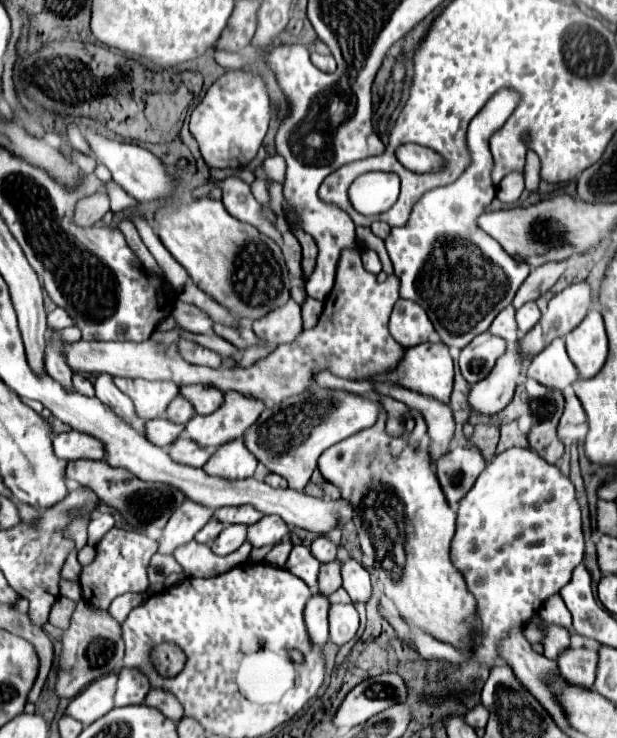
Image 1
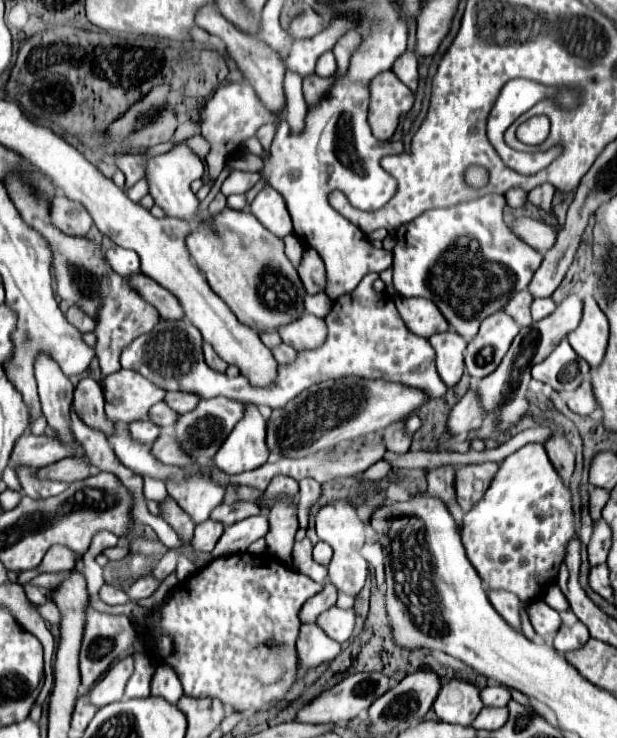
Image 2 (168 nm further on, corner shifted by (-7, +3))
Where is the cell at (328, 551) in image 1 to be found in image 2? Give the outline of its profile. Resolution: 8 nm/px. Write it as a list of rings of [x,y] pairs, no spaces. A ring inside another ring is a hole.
[[[322,541],[316,543],[314,545],[314,561],[326,567],[330,563],[330,559],[332,559],[332,549],[326,543],[322,543]]]

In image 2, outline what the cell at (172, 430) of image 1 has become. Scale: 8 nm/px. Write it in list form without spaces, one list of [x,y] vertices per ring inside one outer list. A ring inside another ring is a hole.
[[[148,419],[128,423],[128,431],[130,431],[132,439],[138,443],[152,443],[152,439],[156,439],[156,435],[160,435],[160,427],[156,427],[154,423],[148,423]]]

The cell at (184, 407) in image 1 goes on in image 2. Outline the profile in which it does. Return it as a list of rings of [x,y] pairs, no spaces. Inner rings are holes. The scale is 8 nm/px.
[[[160,401],[160,403],[156,403],[156,405],[150,407],[148,419],[150,419],[154,425],[158,425],[160,429],[170,429],[170,427],[176,423],[178,415],[176,415],[164,401]]]

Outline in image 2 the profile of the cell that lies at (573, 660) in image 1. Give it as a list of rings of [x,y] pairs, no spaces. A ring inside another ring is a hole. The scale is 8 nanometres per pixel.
[[[576,621],[572,627],[568,625],[560,625],[556,637],[554,637],[554,649],[564,653],[564,651],[572,651],[576,647],[582,647],[584,641],[588,641],[590,633],[586,629],[586,625],[582,625],[580,621]]]

